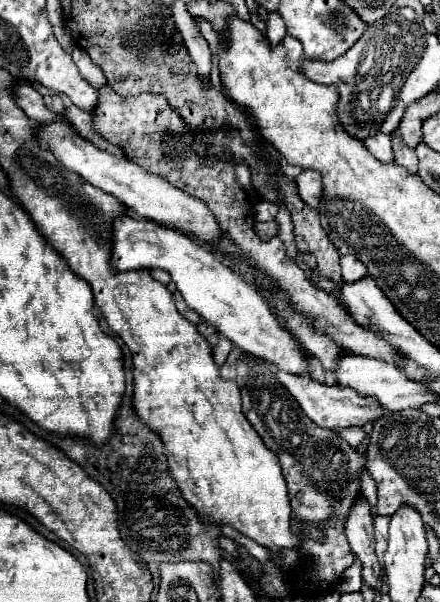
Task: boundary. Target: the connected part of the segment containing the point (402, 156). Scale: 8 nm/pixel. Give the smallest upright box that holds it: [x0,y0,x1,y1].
[391,133,417,173]

